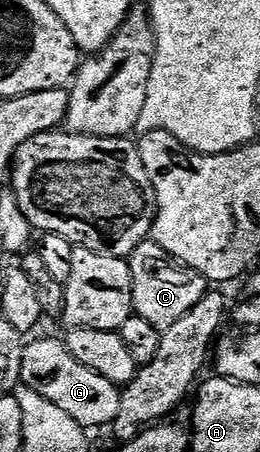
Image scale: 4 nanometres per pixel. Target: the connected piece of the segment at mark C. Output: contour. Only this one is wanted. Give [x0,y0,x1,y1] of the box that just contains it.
[131,240,209,331]

